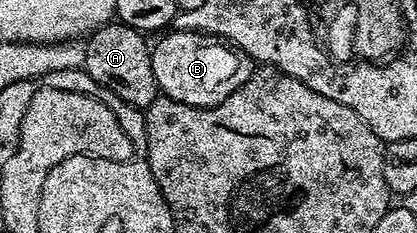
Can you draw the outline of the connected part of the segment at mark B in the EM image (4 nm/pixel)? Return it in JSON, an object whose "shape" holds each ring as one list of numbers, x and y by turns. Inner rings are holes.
{"shape":[[185,29,168,31,161,37,164,38,157,45,155,42,151,46,156,88,163,96,178,103,186,103,199,109,214,107,222,103,222,99,234,95,234,91,238,91,254,71,251,57,219,37]]}

